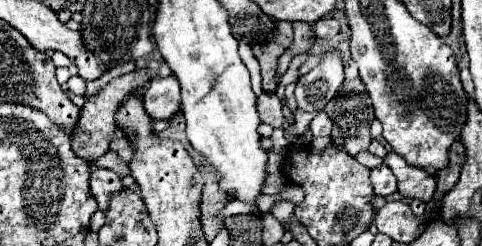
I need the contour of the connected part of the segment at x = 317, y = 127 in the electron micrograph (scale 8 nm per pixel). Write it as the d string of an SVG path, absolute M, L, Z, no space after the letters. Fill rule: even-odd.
M319 112L311 122L311 130L313 130L313 136L327 136L329 138L331 130L333 130L333 122L325 112Z

